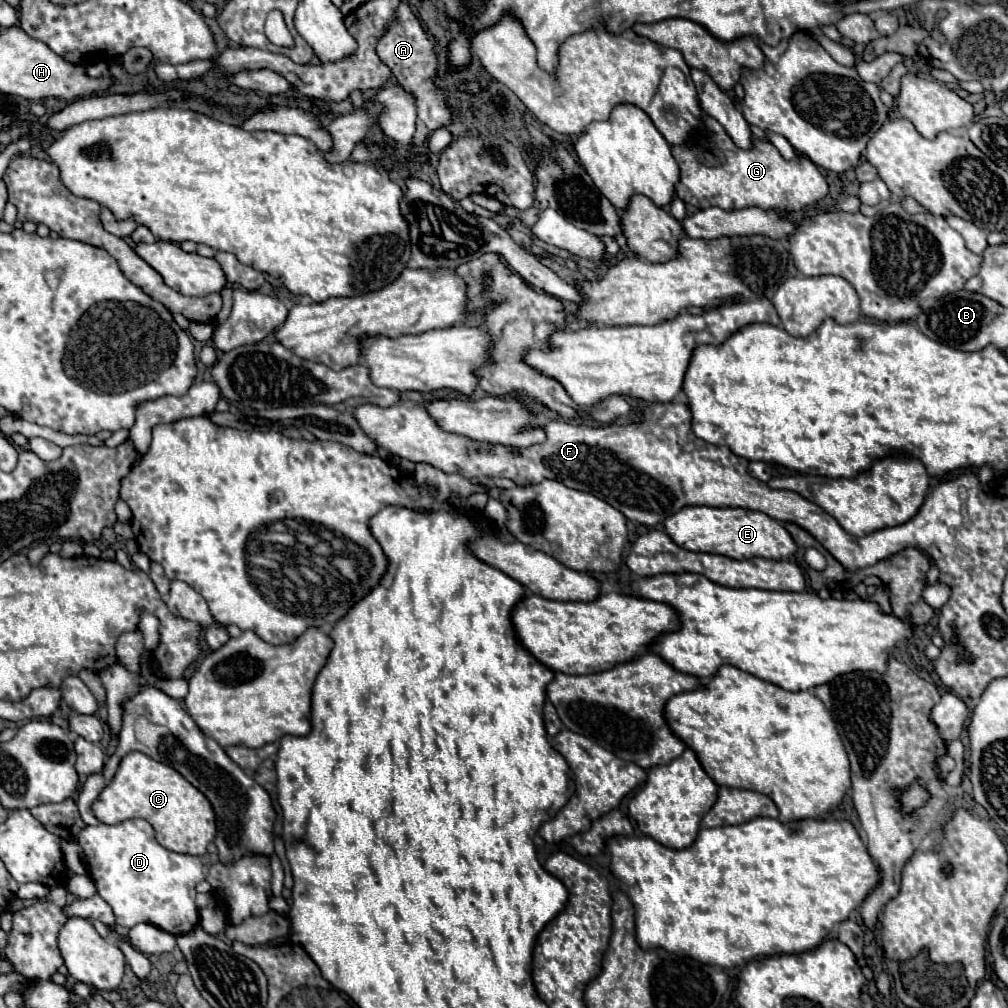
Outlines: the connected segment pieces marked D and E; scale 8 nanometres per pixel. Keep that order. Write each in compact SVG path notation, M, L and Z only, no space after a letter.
M135 818L115 826L85 826L77 842L85 850L89 876L101 898L111 906L119 926L133 928L147 922L173 936L187 934L197 926L195 886L205 880L203 864L197 856L165 850L155 840L153 826L147 820Z
M687 506L665 520L665 532L673 538L677 546L685 550L721 554L733 560L747 560L755 556L771 560L787 560L797 550L791 534L777 520L769 518L763 512L751 510Z

